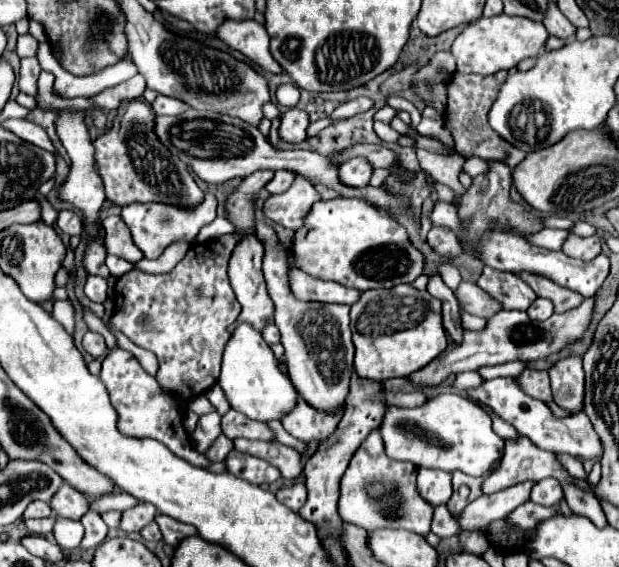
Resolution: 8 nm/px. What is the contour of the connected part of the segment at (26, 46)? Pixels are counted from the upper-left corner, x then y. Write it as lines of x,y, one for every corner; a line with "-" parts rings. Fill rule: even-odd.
26,33
26,35
18,35
18,47
16,47
16,53
20,57
34,57
36,55
36,49
38,49
38,41

